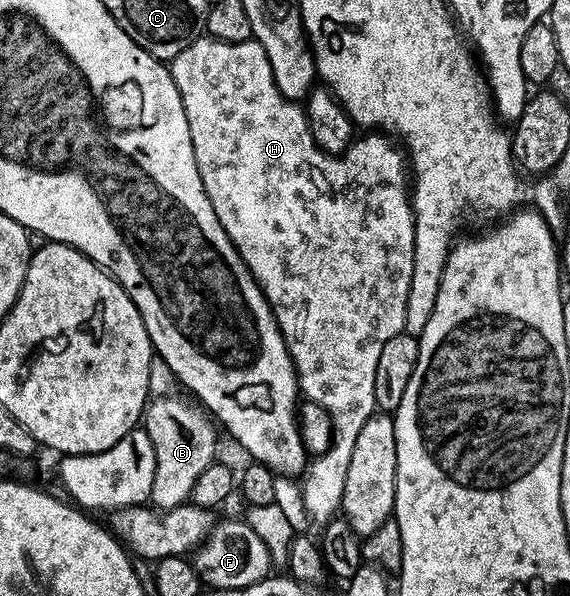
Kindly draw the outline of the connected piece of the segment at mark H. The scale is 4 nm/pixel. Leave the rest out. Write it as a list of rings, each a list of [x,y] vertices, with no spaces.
[[[200,37],[192,41],[175,59],[170,60],[171,76],[177,85],[177,93],[181,93],[181,105],[185,105],[185,117],[189,121],[189,137],[193,145],[193,153],[197,161],[197,169],[201,177],[201,185],[205,185],[205,193],[213,205],[213,213],[217,213],[217,221],[225,229],[229,241],[237,249],[237,253],[245,261],[251,271],[255,284],[267,298],[273,317],[283,334],[283,340],[295,366],[295,375],[299,378],[299,389],[302,398],[308,403],[323,407],[331,419],[331,446],[314,456],[308,462],[302,476],[303,507],[307,515],[318,525],[326,525],[330,519],[336,518],[343,501],[345,489],[345,473],[349,473],[349,461],[353,458],[353,444],[357,442],[357,433],[361,433],[361,425],[376,414],[375,394],[373,393],[373,377],[377,377],[377,361],[381,358],[381,345],[389,341],[389,337],[397,337],[405,331],[405,305],[409,301],[409,281],[413,281],[413,245],[415,244],[415,214],[411,208],[411,189],[409,186],[409,163],[394,138],[383,133],[363,133],[340,155],[326,155],[313,141],[313,133],[309,133],[306,110],[296,100],[286,99],[277,89],[277,81],[273,81],[273,69],[269,65],[269,57],[265,57],[265,49],[256,39],[246,39],[240,43],[227,43],[223,39]]]

